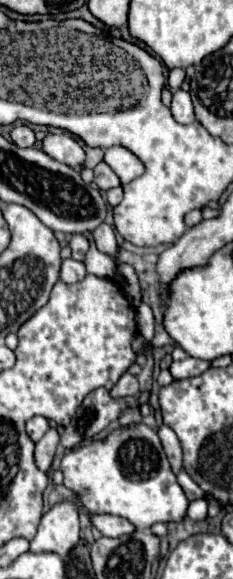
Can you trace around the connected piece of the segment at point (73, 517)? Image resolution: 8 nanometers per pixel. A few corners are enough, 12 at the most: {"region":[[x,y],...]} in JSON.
{"region":[[78,502],[52,506],[32,552],[66,556],[78,544]]}

